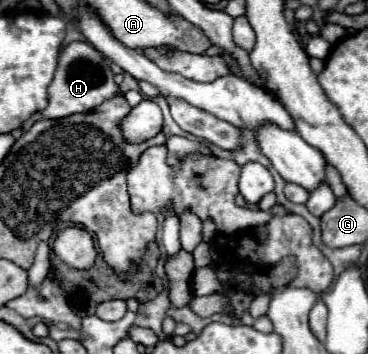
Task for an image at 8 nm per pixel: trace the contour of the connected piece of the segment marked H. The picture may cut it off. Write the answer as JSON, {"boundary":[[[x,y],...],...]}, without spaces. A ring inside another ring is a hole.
{"boundary":[[[72,41],[60,51],[54,81],[48,87],[48,107],[42,111],[42,115],[46,119],[60,119],[60,117],[68,117],[74,113],[92,111],[106,99],[120,95],[120,93],[122,91],[114,83],[114,73],[110,71],[106,57],[94,45],[86,41]]]}

